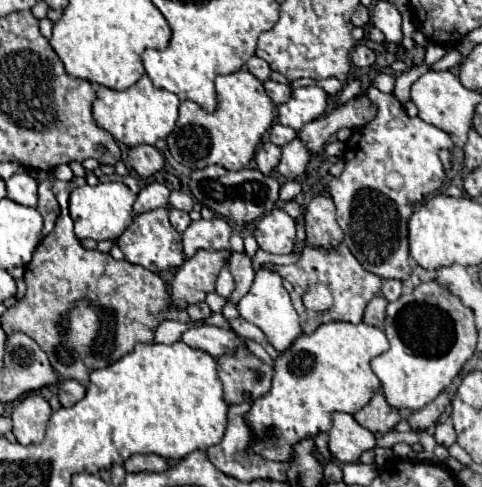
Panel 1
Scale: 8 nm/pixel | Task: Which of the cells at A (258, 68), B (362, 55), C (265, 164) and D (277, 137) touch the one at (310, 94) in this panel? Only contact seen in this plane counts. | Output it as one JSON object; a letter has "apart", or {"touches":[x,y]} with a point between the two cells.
{"A":"apart","B":"apart","C":"apart","D":{"touches":[286,125]}}

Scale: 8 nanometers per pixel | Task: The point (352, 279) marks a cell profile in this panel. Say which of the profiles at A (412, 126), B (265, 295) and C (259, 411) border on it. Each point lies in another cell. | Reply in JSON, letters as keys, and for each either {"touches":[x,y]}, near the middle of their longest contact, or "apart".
{"A":{"touches":[361,263]},"B":{"touches":[296,312]},"C":{"touches":[332,321]}}

